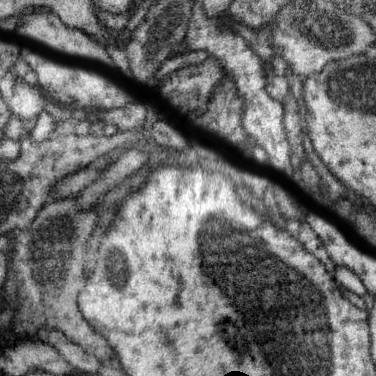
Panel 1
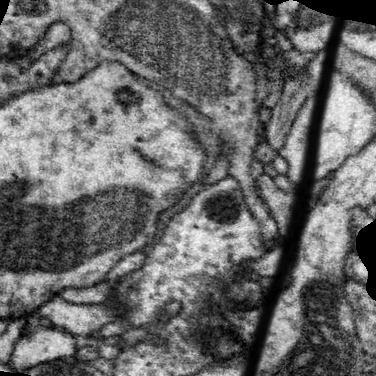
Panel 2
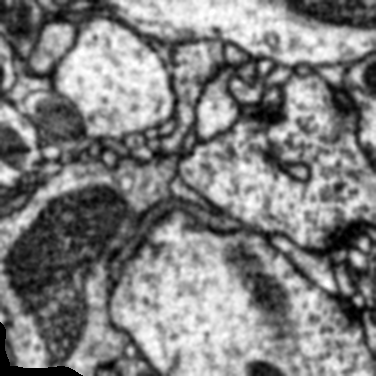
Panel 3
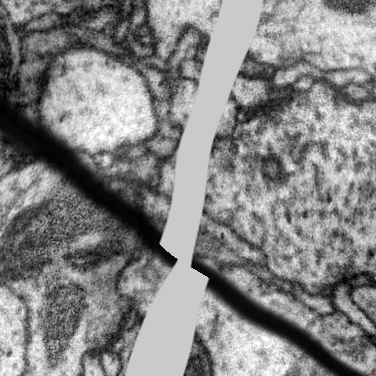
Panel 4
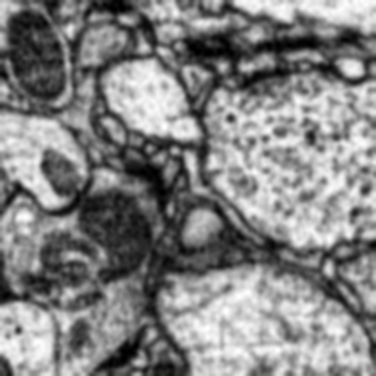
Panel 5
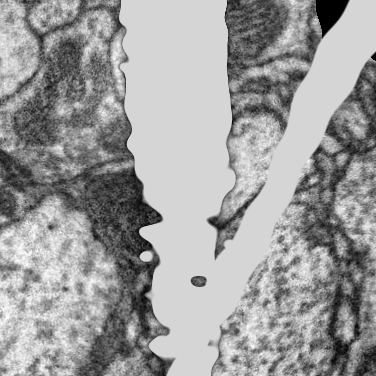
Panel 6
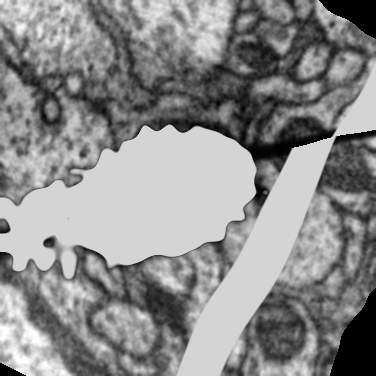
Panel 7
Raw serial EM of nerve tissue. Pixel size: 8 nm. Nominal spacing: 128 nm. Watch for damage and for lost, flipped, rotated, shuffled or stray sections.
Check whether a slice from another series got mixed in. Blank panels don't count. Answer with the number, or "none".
none

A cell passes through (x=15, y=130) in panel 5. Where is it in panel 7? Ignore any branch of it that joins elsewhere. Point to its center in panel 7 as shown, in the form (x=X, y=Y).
(x=302, y=240)

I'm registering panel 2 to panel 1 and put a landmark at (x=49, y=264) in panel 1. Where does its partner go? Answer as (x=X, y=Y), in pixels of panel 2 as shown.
(x=155, y=27)

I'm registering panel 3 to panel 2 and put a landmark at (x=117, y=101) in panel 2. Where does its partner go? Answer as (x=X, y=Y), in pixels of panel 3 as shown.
(x=126, y=292)

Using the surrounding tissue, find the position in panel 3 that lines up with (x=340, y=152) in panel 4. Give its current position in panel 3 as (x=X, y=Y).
(x=332, y=138)

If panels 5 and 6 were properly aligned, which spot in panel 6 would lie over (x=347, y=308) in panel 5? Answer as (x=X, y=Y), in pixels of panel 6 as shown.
(x=97, y=367)

